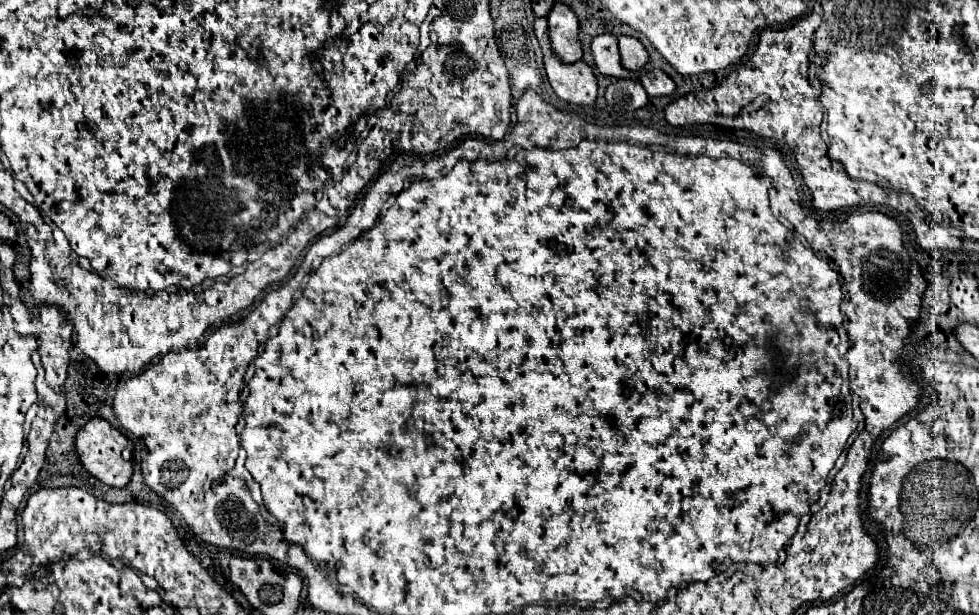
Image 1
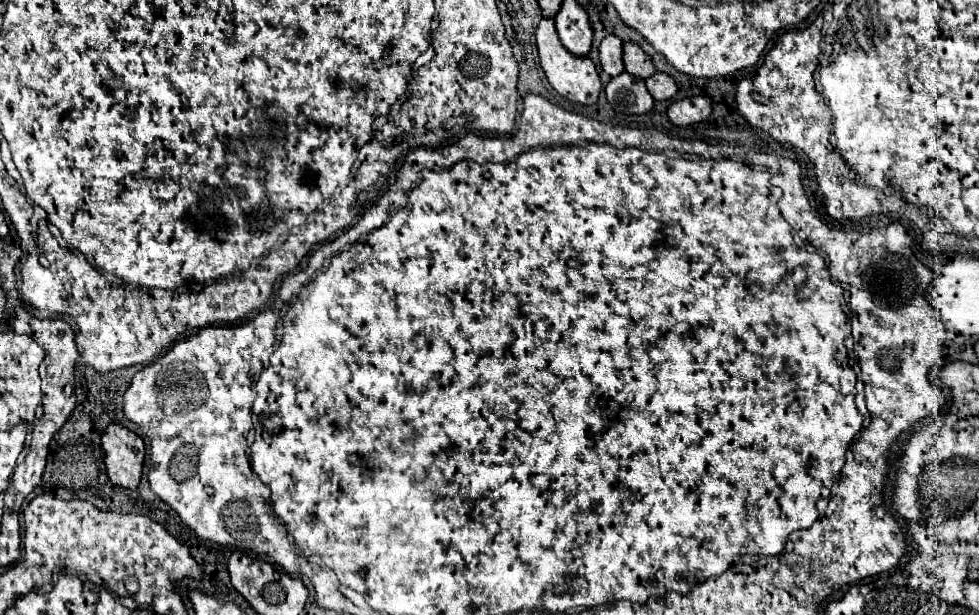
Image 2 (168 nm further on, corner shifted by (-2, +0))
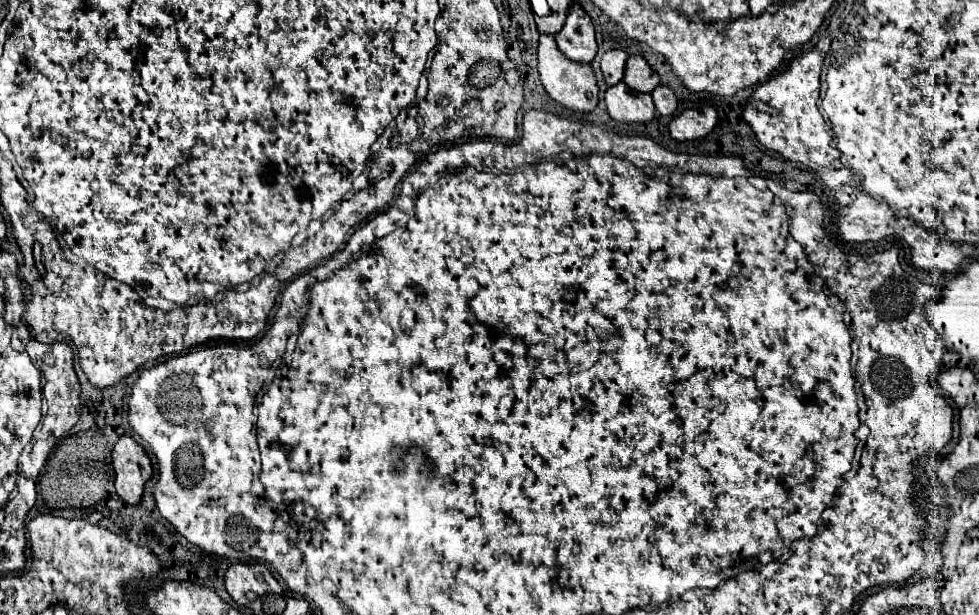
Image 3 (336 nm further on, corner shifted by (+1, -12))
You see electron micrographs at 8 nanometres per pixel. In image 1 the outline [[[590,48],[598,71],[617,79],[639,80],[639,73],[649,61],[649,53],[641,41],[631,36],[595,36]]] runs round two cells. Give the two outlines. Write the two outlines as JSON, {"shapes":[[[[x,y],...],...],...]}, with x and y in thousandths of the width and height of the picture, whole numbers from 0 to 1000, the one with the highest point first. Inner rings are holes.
{"shapes":[[[[625,55],[608,59],[603,78],[607,104],[615,122],[630,128],[653,130],[653,117],[639,114],[635,106],[631,60],[625,59]]],[[[631,59],[631,76],[635,106],[642,115],[657,117],[663,99],[663,86],[655,67],[645,59]]]]}

